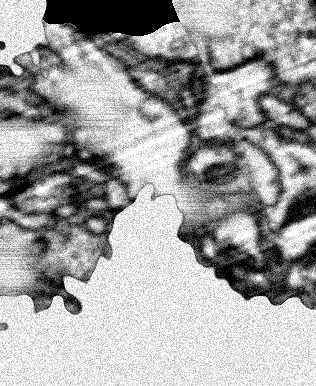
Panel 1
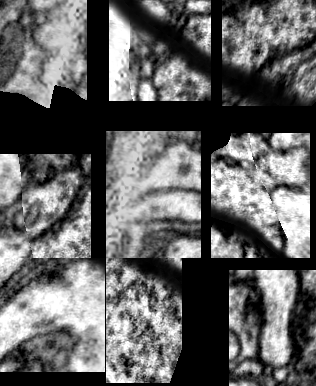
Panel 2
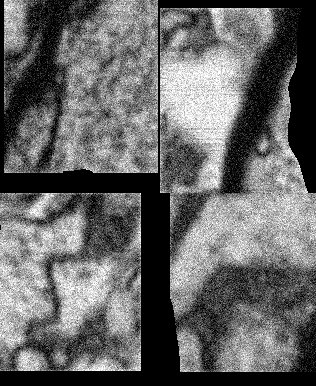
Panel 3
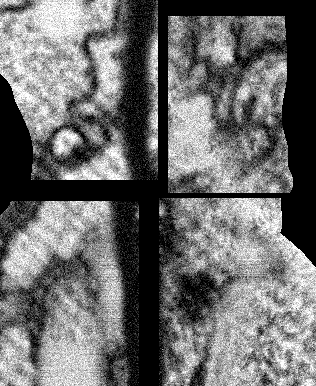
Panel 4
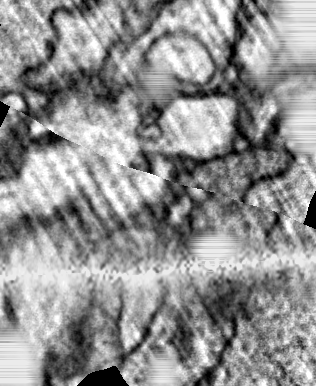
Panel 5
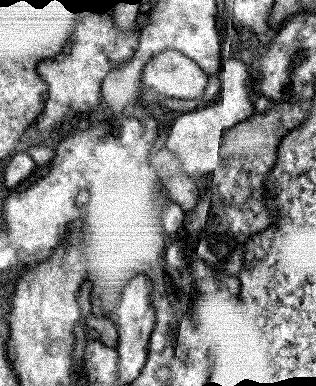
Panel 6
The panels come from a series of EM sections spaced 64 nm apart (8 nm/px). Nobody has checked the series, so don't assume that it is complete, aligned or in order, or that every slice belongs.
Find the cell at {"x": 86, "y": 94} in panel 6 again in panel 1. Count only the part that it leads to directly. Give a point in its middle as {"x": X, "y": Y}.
{"x": 234, "y": 93}

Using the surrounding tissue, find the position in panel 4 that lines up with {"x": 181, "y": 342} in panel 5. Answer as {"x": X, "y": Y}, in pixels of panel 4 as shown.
{"x": 169, "y": 348}

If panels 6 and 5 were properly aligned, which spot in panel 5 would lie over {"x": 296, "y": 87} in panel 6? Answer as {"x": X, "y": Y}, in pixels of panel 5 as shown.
{"x": 280, "y": 137}

